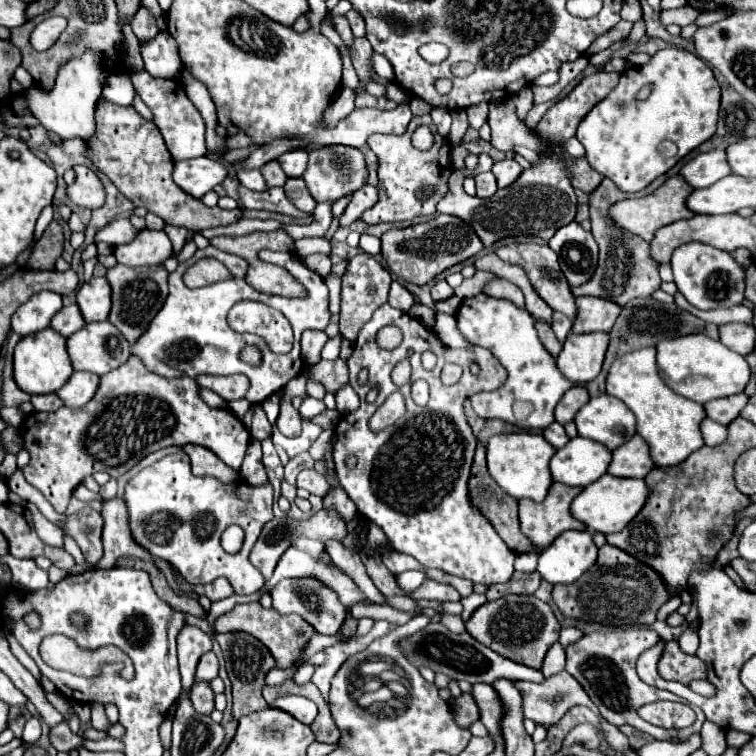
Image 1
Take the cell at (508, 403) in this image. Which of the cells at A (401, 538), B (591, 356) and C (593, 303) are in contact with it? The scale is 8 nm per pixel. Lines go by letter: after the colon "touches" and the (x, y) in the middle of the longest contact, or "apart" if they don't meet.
A: touches (499, 363)
B: touches (562, 372)
C: apart

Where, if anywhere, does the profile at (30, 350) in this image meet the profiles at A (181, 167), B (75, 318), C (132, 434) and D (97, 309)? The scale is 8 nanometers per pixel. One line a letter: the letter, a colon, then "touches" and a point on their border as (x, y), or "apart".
A: apart
B: touches (57, 331)
C: touches (66, 381)
D: apart

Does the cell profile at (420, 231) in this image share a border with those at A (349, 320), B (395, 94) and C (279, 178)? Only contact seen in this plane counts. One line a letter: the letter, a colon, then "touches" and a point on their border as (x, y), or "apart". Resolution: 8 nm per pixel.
A: touches (389, 271)
B: apart
C: apart

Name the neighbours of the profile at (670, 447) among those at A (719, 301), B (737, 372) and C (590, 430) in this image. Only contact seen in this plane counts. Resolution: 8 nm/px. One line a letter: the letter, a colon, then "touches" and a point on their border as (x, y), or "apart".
A: apart
B: touches (670, 386)
C: touches (626, 406)

